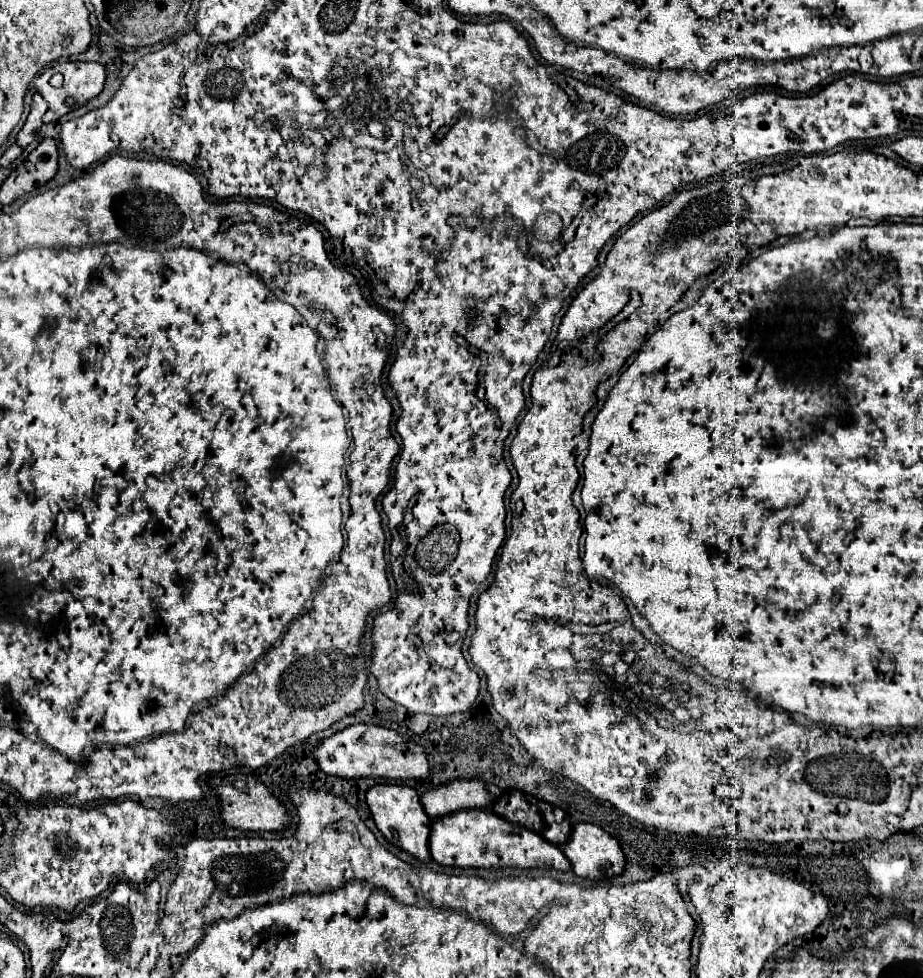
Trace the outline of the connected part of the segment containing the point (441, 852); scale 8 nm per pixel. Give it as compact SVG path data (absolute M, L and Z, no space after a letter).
M484 808L456 812L456 814L432 820L428 844L430 844L432 858L444 866L460 866L460 868L552 866L556 870L570 870L570 862L566 860L560 846L550 844L548 840L542 840L536 832L512 826L508 820Z

